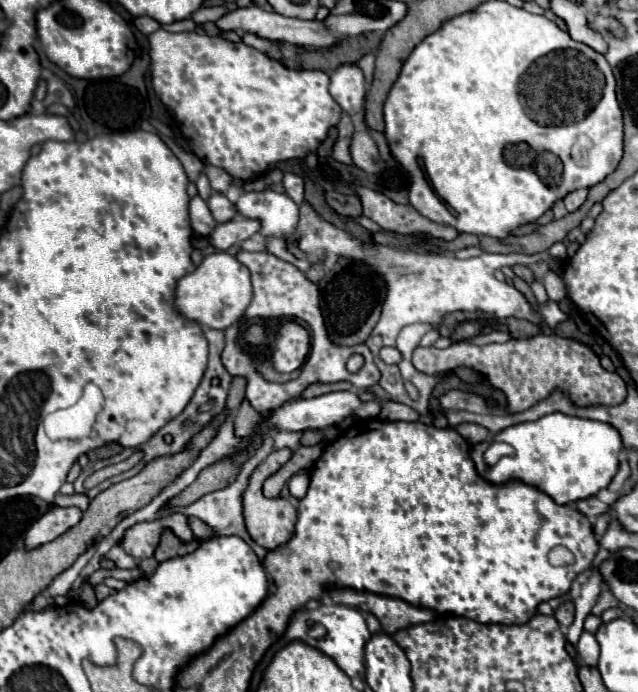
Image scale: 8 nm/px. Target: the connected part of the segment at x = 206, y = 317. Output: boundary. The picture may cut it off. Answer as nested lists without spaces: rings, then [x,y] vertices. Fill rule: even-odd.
[[[226,251],[206,255],[204,261],[196,267],[196,271],[184,275],[178,281],[176,289],[176,309],[184,317],[194,319],[202,327],[210,329],[226,329],[232,323],[236,323],[250,305],[250,301],[252,301],[250,271],[246,265],[240,265],[240,261]]]

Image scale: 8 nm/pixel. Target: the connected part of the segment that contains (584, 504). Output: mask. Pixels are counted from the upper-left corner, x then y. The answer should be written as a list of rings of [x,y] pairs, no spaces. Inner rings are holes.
[[[588,497],[588,499],[582,499],[582,501],[576,501],[576,509],[580,509],[586,517],[594,519],[600,513],[606,513],[608,511],[608,505],[602,503],[598,497]]]

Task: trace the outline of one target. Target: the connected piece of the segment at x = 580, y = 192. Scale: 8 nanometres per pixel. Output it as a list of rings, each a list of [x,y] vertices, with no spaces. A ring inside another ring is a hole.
[[[576,189],[572,193],[568,193],[564,197],[564,205],[568,211],[576,211],[584,201],[586,201],[586,195],[588,195],[588,189]]]

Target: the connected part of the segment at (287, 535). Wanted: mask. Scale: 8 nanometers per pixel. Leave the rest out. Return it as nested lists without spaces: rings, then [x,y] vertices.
[[[278,449],[278,451],[274,451],[274,453],[262,463],[262,467],[258,467],[258,469],[254,471],[254,475],[252,475],[252,479],[250,479],[250,485],[248,485],[248,489],[244,491],[244,519],[246,519],[248,533],[252,535],[252,539],[254,539],[260,547],[264,547],[264,549],[268,549],[268,551],[278,549],[280,545],[284,545],[286,541],[290,541],[292,535],[294,535],[294,525],[296,525],[296,509],[294,509],[294,505],[292,505],[288,499],[266,499],[266,497],[262,495],[262,485],[264,485],[264,481],[266,481],[270,475],[274,475],[290,457],[292,457],[292,451],[290,451],[290,449]]]

